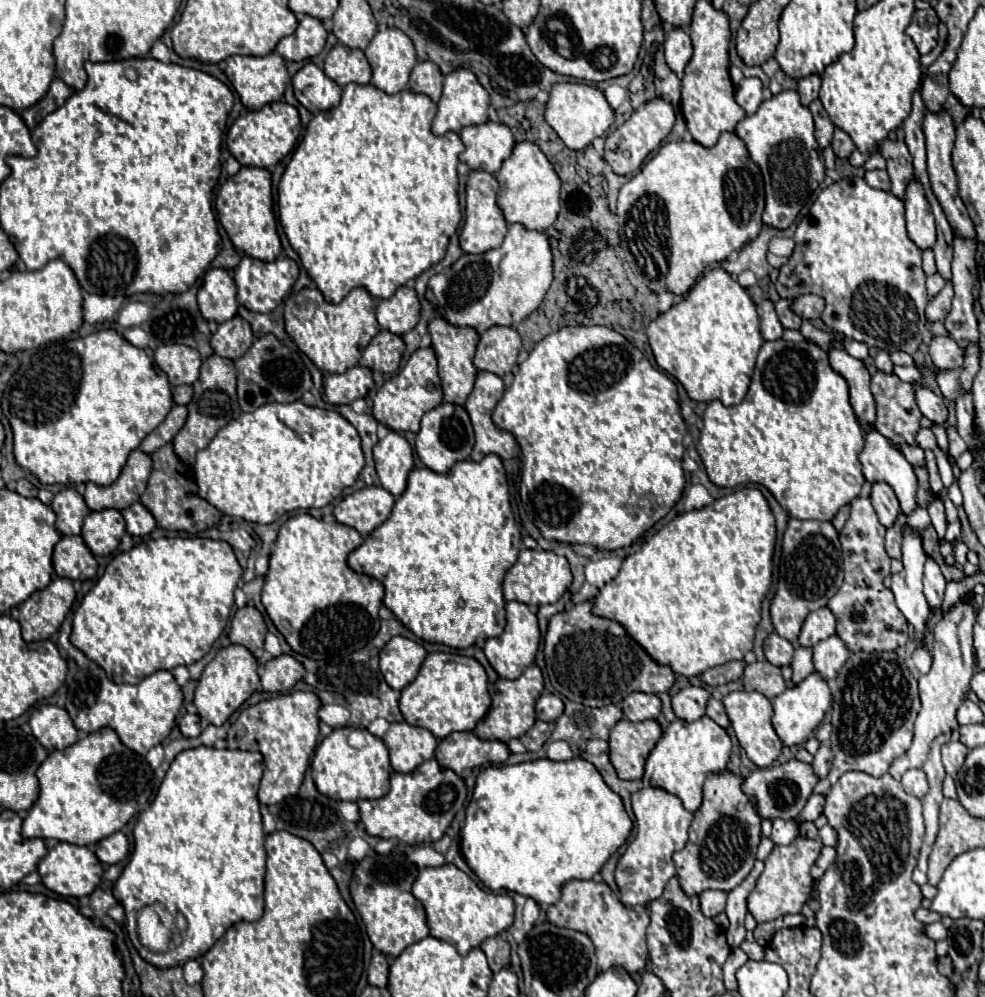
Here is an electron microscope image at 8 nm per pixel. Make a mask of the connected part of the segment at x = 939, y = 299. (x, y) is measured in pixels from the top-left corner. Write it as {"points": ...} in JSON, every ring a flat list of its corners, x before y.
{"points":[[947,282,943,286,943,290,929,300,927,310,925,310,927,320,929,322,943,322,945,316,949,314,949,310,951,310,951,300,953,300,953,284]]}

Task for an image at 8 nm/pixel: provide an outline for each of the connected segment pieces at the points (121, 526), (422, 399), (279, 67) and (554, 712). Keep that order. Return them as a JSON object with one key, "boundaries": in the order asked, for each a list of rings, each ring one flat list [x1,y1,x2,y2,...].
{"boundaries":[[[113,508,89,512,81,532,85,544,95,556,113,554,119,548,123,534,125,534,125,520,121,512]],[[431,346,419,348,411,354,405,368,381,386,373,402,373,416,395,432,417,432,421,416,427,410,439,406,441,402,443,402,443,390,441,390,441,378,437,374,435,350]],[[271,52,267,56,229,56,225,74,231,80,233,88,237,90,241,102,249,110,259,110,265,104,271,104,273,100,281,100,285,86,289,82,285,60,277,52]],[[543,692,535,704,535,710,537,710,539,720,555,722,563,714,563,702,561,702,561,698,553,696,551,692]]]}

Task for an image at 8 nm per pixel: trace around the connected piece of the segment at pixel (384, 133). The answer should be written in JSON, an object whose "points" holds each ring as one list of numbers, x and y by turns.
{"points":[[347,84,341,94,341,102,331,108,323,110,317,116,311,118,307,132,303,140,299,142,297,150,291,156,291,162,287,164,283,178,279,182,279,220,281,226,293,246,293,250,299,254,307,274,315,280,319,290,323,292,327,302,339,304,353,288,367,288,375,298,391,298,395,290,409,280,417,278,421,272,425,272,429,266,437,264,445,252,449,238,455,234,461,222,461,206,459,206,459,180,457,180,457,164,459,164,459,154,465,150,461,138,457,132,449,132,443,136,435,136,431,132,431,122,435,118,437,104,431,98,425,98,425,94,413,94,409,88,401,90,399,94,385,94,373,84]]}

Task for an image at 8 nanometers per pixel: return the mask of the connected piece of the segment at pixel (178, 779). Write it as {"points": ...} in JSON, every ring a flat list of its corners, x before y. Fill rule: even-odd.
{"points":[[197,746,197,748,189,748,189,750,183,750,175,756,175,760,171,762,159,790,157,790,157,796,155,800,149,804,147,810,143,810,137,818,137,824,133,828,133,836,135,836,135,846,133,846,133,854,129,858,129,864,125,866,123,874,119,876,115,888,113,888,113,896,123,904,125,908,125,924,127,924,127,932,129,932,129,938,133,942,133,946,139,950,141,958,145,958,147,962,159,966,159,968,171,968,171,966,181,966,185,964,187,960,191,958,199,958,203,956,223,934,225,930,235,924,235,922,255,922,263,916,263,878,265,878,265,860,267,860,267,852,265,852,265,832,263,832,263,824,259,820,259,800,257,800,257,790,259,790,259,782,261,782,261,776,263,776,263,754,261,752,247,752,247,750,217,750,217,748,209,748,209,746],[145,902,161,902,165,904,165,908,171,912,171,914,177,914,181,912,185,918,187,918,187,930,185,930,185,938,183,942,175,948,175,950,167,950,167,952,151,952,147,950,141,942,139,942,139,936,137,936,137,912,145,906]]}

